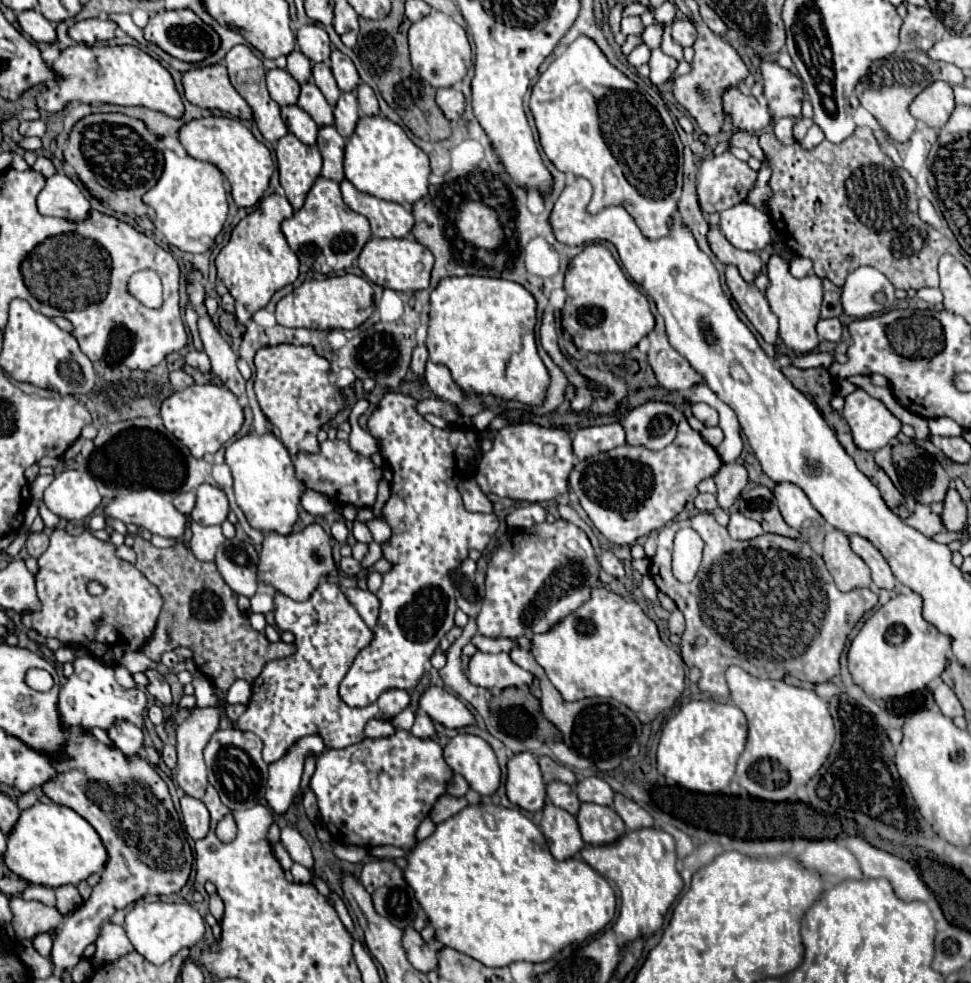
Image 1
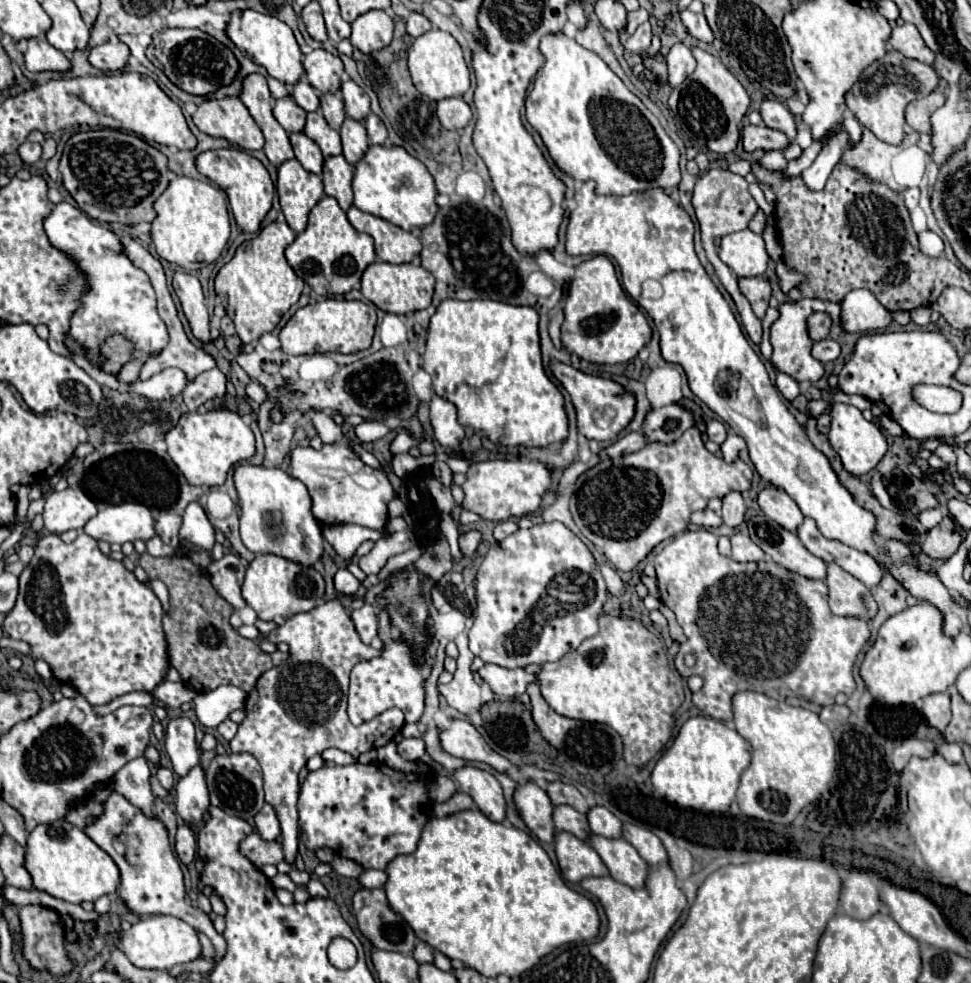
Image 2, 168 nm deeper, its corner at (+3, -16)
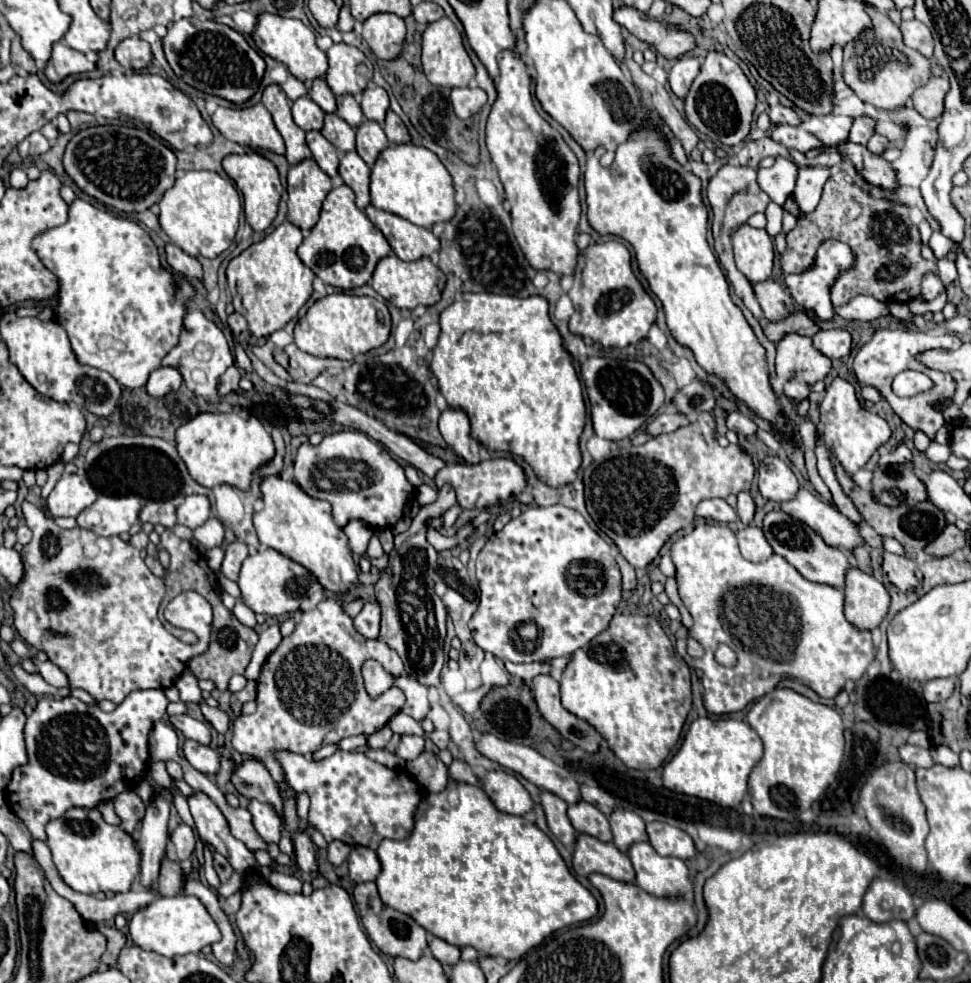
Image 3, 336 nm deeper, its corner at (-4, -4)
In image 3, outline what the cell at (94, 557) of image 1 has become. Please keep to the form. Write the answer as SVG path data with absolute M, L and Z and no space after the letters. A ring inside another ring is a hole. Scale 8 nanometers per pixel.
M30 502L22 504L22 512L34 536L20 552L24 578L10 596L18 634L32 648L44 650L50 662L68 676L72 688L84 688L94 698L108 698L120 704L134 690L168 688L176 684L188 660L200 654L200 648L194 646L198 637L190 630L166 623L164 613L159 613L166 594L164 580L146 568L140 552L118 536L104 538L86 528L58 528L54 518Z

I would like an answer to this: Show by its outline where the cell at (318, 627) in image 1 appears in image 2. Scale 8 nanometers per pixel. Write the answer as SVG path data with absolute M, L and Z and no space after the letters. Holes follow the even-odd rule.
M339 600L321 602L309 612L291 616L283 626L275 628L267 640L287 642L289 658L277 668L261 674L255 690L247 696L247 718L239 724L239 730L229 746L231 752L249 752L257 758L263 770L265 800L273 804L279 818L285 862L295 866L299 850L295 808L299 792L297 776L305 762L327 748L339 748L359 758L359 754L391 742L393 736L403 728L405 720L399 708L389 708L361 726L353 726L349 722L349 672L357 662L381 656L381 650L361 642L349 612Z

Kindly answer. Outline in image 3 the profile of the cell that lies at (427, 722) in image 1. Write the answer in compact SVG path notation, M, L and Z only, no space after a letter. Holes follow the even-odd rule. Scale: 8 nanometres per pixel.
M394 734L388 742L386 750L394 752L396 756L404 760L414 760L418 754L424 752L426 736L408 736L408 734Z

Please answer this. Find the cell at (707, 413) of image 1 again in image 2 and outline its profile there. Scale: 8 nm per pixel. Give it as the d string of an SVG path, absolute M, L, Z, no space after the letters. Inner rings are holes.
M711 420L711 422L707 422L707 436L713 442L723 444L725 438L727 438L727 426L723 422L719 422L719 420Z

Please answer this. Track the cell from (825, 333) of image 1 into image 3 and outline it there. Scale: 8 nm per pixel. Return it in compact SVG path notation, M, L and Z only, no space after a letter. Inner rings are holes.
M820 330L812 336L814 348L828 358L844 358L850 354L852 336L846 330Z

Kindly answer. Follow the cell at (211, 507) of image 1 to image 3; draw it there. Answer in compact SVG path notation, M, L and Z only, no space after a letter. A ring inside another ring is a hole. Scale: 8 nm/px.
M194 494L194 496L186 496L186 502L182 506L176 508L176 516L178 516L178 524L188 526L190 530L200 528L208 518L210 518L210 502L206 496Z

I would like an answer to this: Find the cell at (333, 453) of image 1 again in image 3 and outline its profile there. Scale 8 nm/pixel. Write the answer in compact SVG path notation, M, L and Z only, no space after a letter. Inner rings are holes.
M340 430L340 432L328 434L318 446L310 442L302 442L294 460L294 480L310 496L330 502L334 522L340 528L346 524L346 520L352 520L352 518L368 522L374 528L394 526L402 518L406 502L414 498L414 486L406 480L402 466L376 440L372 440L370 436L358 430Z

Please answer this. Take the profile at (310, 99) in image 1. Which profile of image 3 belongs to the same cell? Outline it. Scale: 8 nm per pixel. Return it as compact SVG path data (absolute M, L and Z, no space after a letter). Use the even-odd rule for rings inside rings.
M326 114L324 126L322 126L320 132L328 142L332 142L336 146L338 152L354 150L354 128L348 126L340 116Z

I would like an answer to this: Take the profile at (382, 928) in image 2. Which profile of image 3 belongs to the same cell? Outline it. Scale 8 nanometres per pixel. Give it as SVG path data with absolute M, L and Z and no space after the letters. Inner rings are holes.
M364 882L364 884L358 884L354 888L354 900L356 900L356 906L360 910L360 918L362 918L362 924L370 936L370 940L388 956L404 956L404 958L410 958L410 960L418 960L428 942L426 942L426 930L416 924L408 914L402 914L394 908L386 908L384 902L380 900L380 894L378 894L378 888L374 882Z

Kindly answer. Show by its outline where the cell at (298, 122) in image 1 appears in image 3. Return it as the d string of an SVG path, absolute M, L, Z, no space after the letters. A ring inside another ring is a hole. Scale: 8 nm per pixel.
M318 130L306 132L306 144L312 152L312 158L318 162L318 166L328 176L334 178L338 174L338 152L336 152L336 148Z

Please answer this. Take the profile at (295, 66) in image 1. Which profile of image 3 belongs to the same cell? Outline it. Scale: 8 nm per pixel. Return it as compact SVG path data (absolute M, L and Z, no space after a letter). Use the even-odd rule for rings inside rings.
M316 78L312 82L312 88L310 88L310 98L324 110L324 112L336 112L336 100L334 100L334 94L332 90L328 88L328 84L322 80L322 78Z

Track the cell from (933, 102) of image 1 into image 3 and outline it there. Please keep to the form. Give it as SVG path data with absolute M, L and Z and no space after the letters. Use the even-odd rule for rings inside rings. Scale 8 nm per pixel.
M946 76L932 78L926 86L916 88L912 94L914 108L924 116L924 118L938 118L944 110L944 96L948 92L950 84Z

